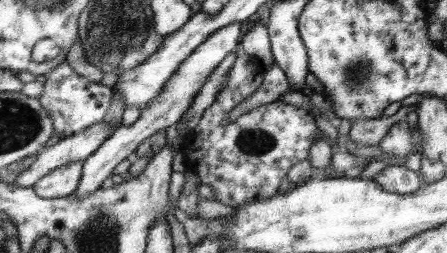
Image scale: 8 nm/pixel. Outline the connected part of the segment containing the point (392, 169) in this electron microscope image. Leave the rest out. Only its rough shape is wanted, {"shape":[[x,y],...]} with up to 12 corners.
{"shape":[[386,166],[372,180],[395,194],[417,193],[418,171]]}

